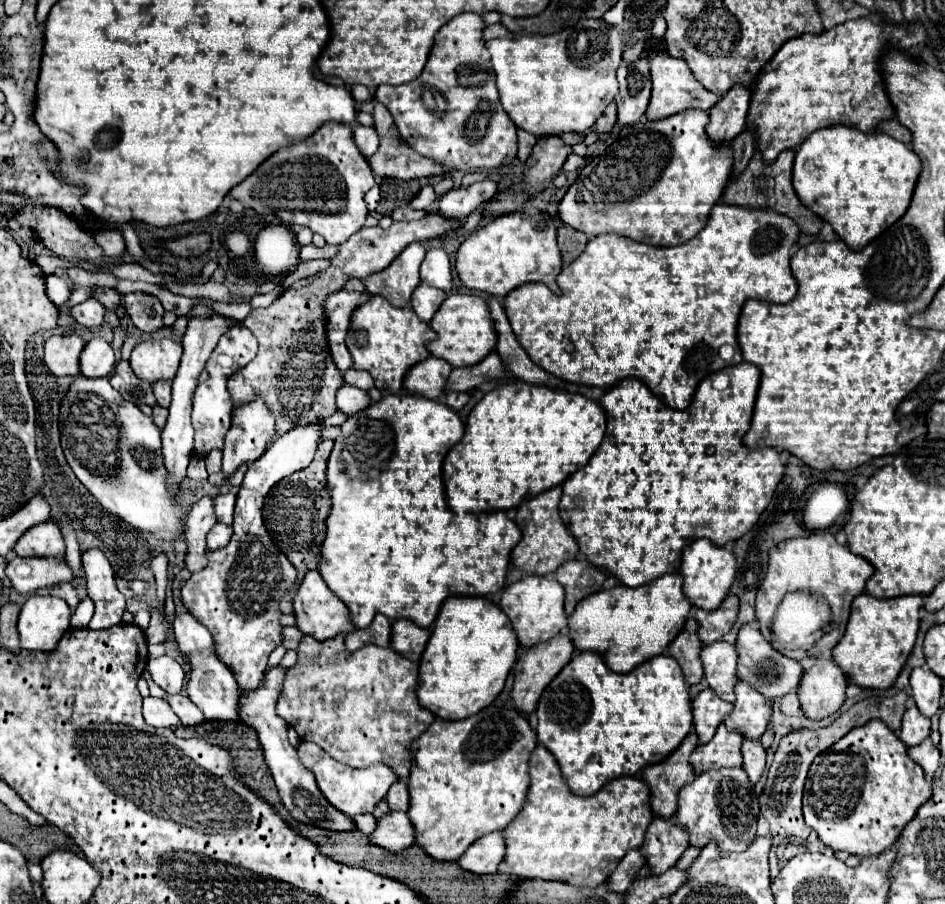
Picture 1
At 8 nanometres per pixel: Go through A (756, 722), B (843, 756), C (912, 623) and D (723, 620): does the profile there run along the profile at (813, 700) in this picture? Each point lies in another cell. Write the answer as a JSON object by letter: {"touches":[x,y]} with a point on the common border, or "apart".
{"A":"apart","B":"apart","C":{"touches":[840,668]},"D":"apart"}

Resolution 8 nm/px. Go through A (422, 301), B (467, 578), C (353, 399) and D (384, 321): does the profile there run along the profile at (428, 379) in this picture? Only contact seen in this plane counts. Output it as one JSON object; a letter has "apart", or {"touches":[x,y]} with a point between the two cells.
{"A":"apart","B":{"touches":[422,395]},"C":"apart","D":{"touches":[408,370]}}

